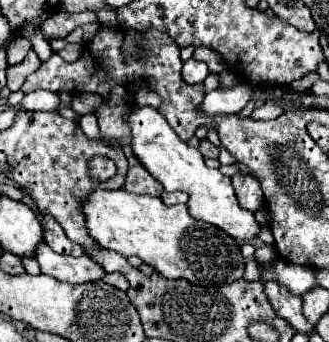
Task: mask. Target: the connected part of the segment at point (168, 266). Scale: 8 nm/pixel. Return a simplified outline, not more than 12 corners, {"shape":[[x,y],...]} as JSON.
{"shape":[[98,188],[82,200],[102,248],[166,278],[222,286],[240,244],[186,204]]}

